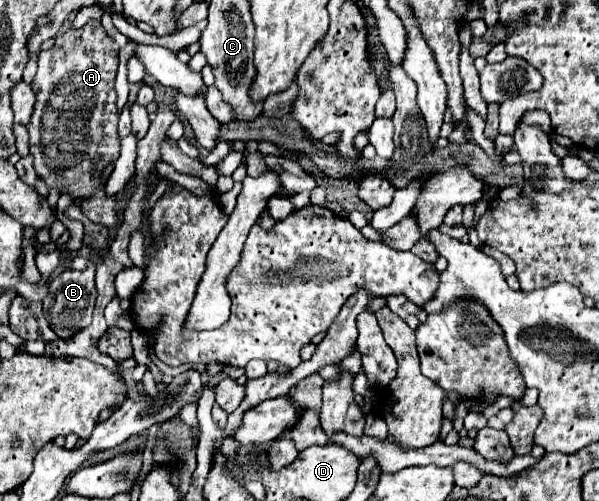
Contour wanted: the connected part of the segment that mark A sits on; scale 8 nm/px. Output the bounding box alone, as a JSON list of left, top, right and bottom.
[27,21,119,227]

